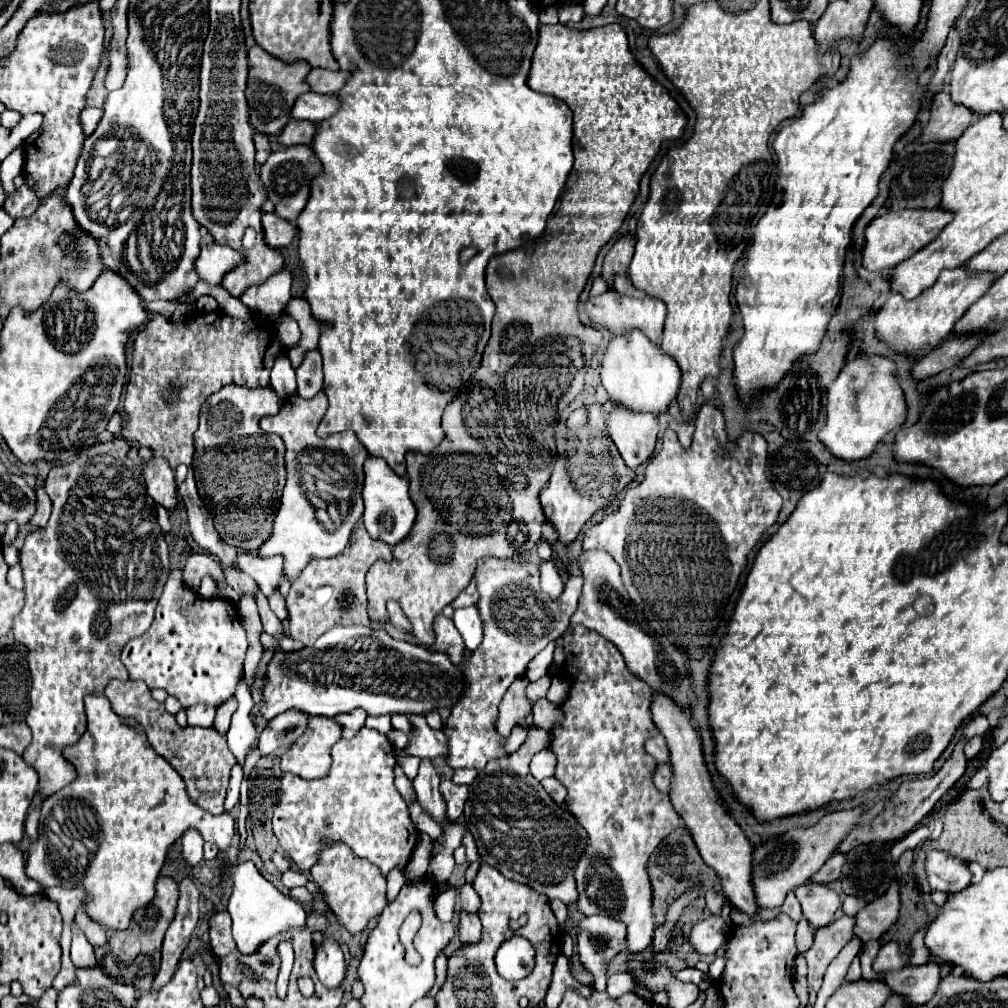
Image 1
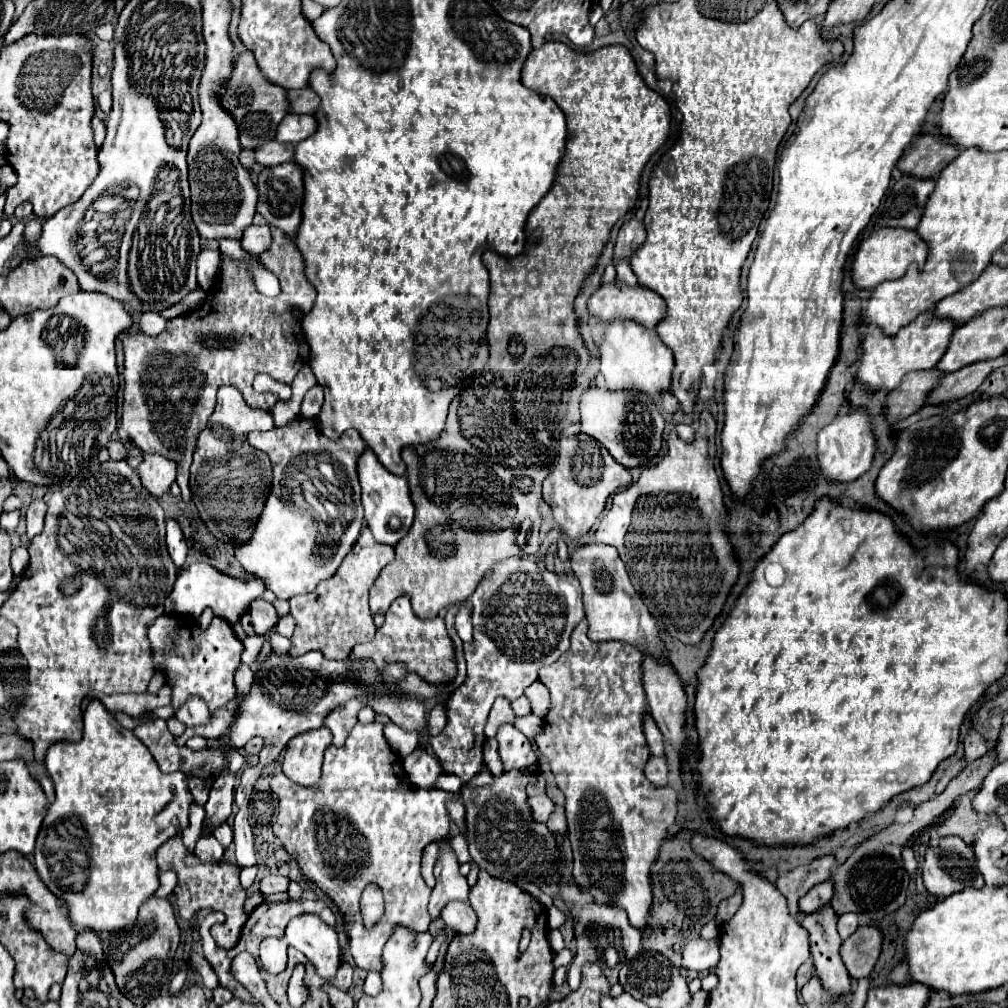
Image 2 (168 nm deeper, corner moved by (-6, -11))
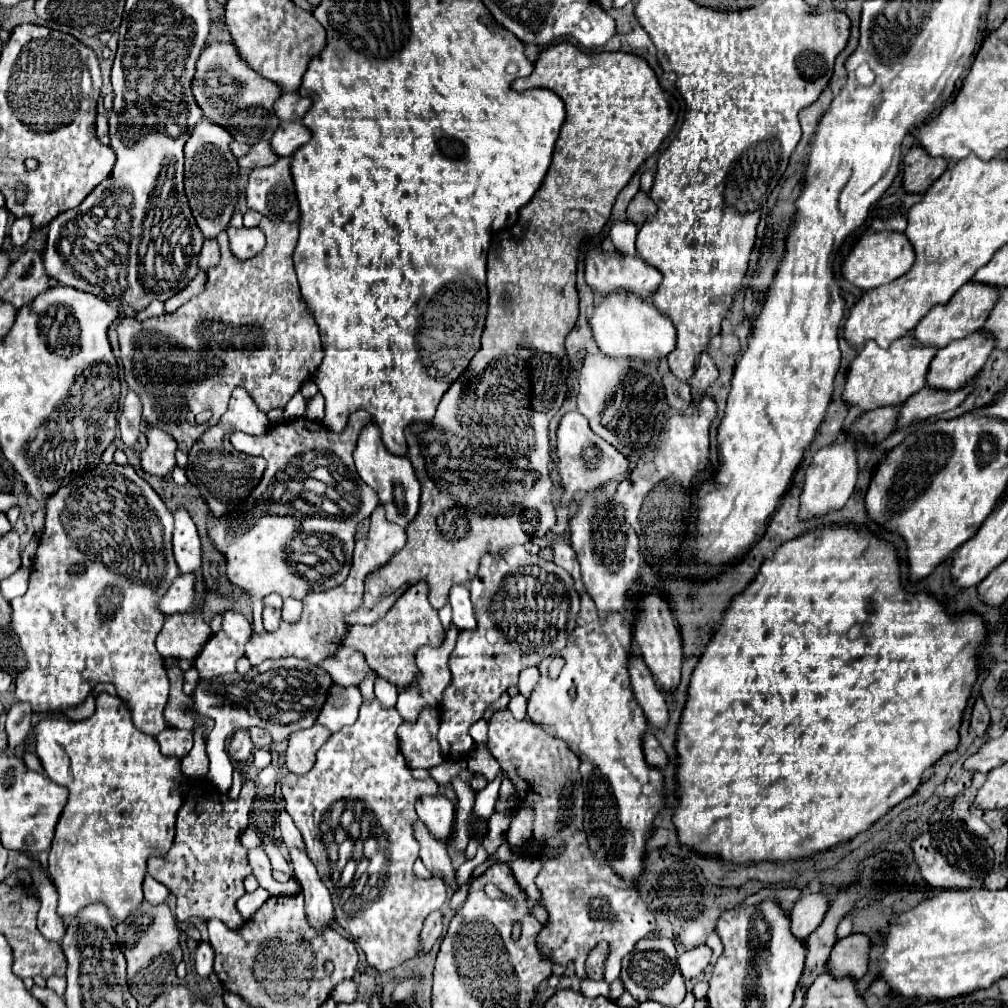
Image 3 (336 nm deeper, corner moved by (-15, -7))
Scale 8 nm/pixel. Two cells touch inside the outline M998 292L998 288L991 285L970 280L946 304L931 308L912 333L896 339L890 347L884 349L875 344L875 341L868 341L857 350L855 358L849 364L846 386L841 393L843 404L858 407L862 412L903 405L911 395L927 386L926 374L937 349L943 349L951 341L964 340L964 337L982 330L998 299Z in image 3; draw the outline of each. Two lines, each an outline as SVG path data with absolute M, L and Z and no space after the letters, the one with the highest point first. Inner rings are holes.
M968 281L952 295L952 298L946 304L931 308L923 320L919 321L919 325L916 325L912 332L913 336L922 346L936 349L943 349L951 341L964 340L964 337L982 330L984 322L990 316L990 311L994 308L994 303L998 299L998 292L998 288L993 288L991 285Z
M912 333L896 339L886 349L875 344L875 341L868 341L857 350L855 358L849 364L846 386L841 393L843 404L858 407L862 412L903 405L911 395L927 386L926 374L936 350L919 344Z

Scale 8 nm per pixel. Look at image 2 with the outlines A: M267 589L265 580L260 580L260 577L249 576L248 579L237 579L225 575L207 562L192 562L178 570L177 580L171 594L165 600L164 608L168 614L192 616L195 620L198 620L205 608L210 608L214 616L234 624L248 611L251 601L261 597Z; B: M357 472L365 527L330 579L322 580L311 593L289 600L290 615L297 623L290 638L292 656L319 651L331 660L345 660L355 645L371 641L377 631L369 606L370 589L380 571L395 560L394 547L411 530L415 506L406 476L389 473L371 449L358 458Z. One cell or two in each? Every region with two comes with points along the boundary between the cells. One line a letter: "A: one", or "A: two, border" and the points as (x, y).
A: one
B: two, border (365, 527), (368, 528), (378, 542), (389, 544), (393, 548)

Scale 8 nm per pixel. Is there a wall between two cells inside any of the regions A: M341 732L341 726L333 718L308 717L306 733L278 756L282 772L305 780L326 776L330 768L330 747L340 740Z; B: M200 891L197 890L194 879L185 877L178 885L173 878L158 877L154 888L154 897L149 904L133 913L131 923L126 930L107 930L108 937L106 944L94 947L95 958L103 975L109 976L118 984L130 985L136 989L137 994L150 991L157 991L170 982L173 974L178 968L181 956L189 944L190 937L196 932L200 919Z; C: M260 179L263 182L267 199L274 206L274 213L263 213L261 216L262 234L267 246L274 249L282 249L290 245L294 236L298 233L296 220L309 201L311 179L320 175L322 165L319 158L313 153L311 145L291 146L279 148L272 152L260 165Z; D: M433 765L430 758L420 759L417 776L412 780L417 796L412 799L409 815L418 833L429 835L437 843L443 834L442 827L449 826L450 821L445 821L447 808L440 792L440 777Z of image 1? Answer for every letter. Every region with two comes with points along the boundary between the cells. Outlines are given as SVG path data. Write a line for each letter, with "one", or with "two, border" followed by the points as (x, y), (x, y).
A: one
B: two, border (178, 885), (175, 914), (162, 939), (160, 965), (152, 981), (152, 988)
C: two, border (274, 212), (278, 217), (294, 224)
D: two, border (416, 796), (417, 802), (441, 827)

